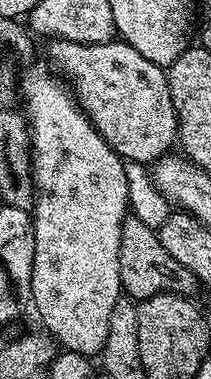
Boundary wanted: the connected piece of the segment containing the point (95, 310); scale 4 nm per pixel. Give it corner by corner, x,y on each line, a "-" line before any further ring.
28,70
24,74
23,71
18,86
23,97
24,94
28,97
28,103
22,106
22,110
32,136
32,180
38,191
34,198
34,209
31,211
36,247
30,302
33,307
36,305
36,314
44,325
41,327
63,349
96,356
103,351
106,332
110,332
110,308
114,308
114,304
122,296
118,268
118,248
122,240
120,225
130,214
130,191
123,167
124,159
96,133
94,124
80,109
80,103
55,73

